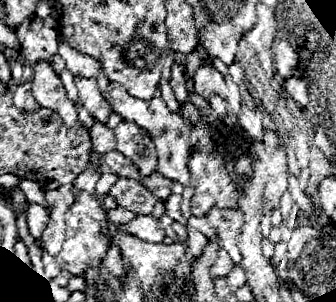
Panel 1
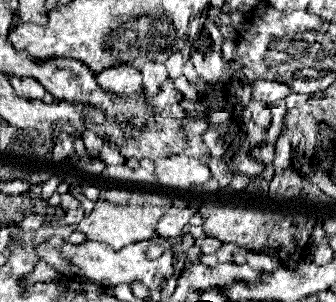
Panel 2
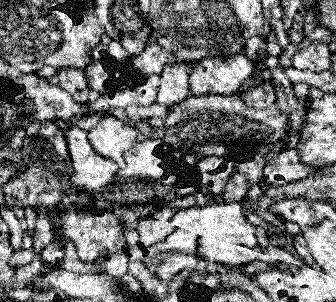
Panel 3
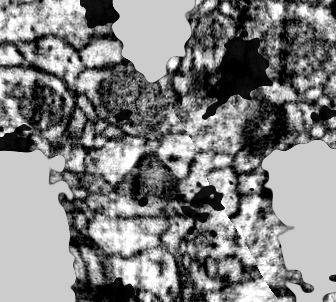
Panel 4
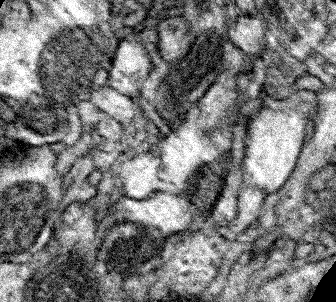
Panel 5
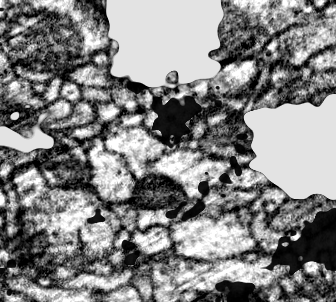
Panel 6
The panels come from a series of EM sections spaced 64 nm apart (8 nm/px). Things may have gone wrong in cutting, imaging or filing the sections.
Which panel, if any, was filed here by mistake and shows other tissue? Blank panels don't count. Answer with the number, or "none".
1

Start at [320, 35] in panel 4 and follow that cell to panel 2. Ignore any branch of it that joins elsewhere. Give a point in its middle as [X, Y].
[298, 51]

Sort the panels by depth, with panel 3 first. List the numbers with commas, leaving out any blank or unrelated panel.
3, 5, 6, 2, 4

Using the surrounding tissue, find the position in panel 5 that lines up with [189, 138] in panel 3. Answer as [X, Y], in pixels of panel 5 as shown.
[170, 118]

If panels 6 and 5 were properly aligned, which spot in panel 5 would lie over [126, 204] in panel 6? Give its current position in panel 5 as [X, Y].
[202, 215]

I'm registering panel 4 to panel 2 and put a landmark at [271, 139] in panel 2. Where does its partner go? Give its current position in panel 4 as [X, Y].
[302, 133]

